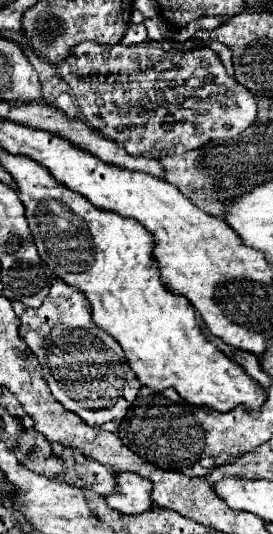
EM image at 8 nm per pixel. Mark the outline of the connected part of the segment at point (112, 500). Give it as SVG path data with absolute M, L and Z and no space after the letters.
M115 472L117 490L107 494L107 504L123 514L141 514L153 508L151 482L135 472Z

